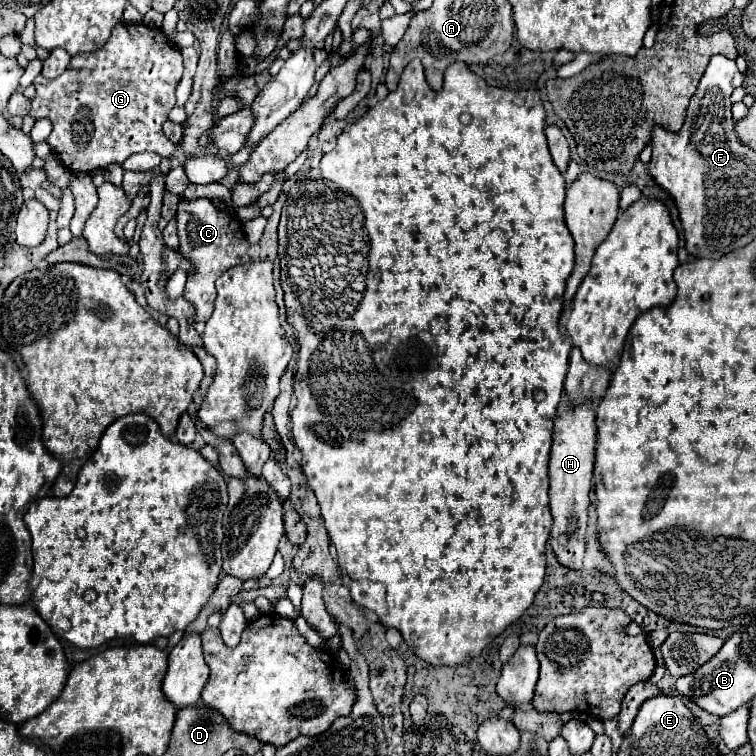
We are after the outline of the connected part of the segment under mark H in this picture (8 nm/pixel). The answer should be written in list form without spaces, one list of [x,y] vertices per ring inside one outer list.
[[[584,401],[582,405],[574,405],[574,409],[564,411],[554,417],[554,433],[552,433],[552,449],[548,463],[550,477],[550,511],[552,511],[552,539],[550,545],[558,557],[558,561],[570,569],[580,569],[584,551],[586,551],[586,525],[588,525],[588,507],[590,507],[590,491],[592,491],[592,467],[594,467],[594,443],[596,443],[596,425],[594,425],[594,401]]]

